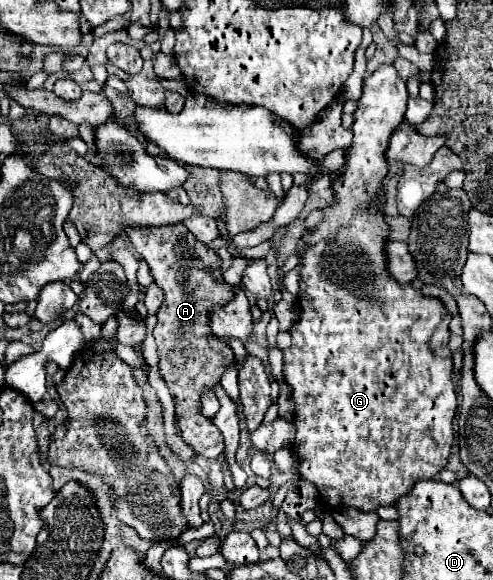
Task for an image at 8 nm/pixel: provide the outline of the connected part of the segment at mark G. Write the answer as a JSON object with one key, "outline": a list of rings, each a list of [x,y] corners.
{"outline":[[[381,65],[375,73],[371,73],[365,83],[363,83],[363,95],[359,99],[357,111],[353,113],[355,123],[353,123],[353,143],[345,153],[345,169],[341,169],[341,179],[331,185],[333,189],[333,207],[325,209],[323,219],[313,227],[311,233],[303,237],[303,245],[297,247],[297,259],[299,259],[299,321],[295,321],[289,329],[291,333],[291,347],[283,351],[283,377],[285,383],[291,387],[291,399],[295,403],[295,427],[297,427],[297,437],[293,451],[297,453],[299,461],[299,471],[305,481],[311,481],[317,489],[321,499],[331,505],[349,505],[357,507],[361,511],[375,511],[381,505],[395,505],[399,497],[403,497],[417,481],[421,479],[433,479],[445,465],[447,457],[453,447],[455,431],[453,431],[453,417],[457,409],[457,397],[455,397],[455,385],[453,385],[453,361],[451,361],[451,351],[449,351],[449,321],[451,313],[445,309],[445,305],[437,297],[423,295],[419,289],[411,285],[401,285],[397,283],[391,273],[387,273],[387,257],[383,253],[387,245],[387,235],[389,235],[389,225],[385,223],[383,215],[383,205],[385,205],[385,189],[383,181],[389,173],[389,165],[385,159],[385,151],[389,145],[389,137],[395,133],[395,129],[405,121],[405,107],[407,107],[407,87],[405,81],[397,75],[393,65]]]}

